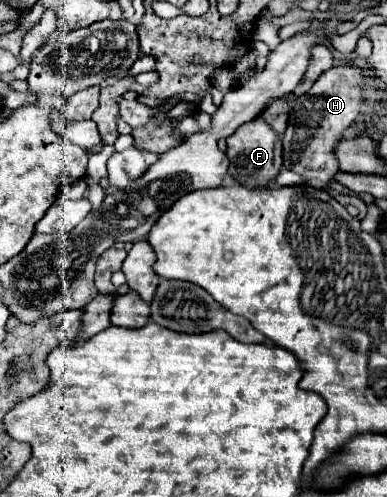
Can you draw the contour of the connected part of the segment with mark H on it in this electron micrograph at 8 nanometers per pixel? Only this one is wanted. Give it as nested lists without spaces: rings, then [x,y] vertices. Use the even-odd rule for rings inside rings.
[[[339,65],[331,67],[327,73],[323,73],[315,85],[295,101],[295,111],[289,115],[289,123],[283,135],[283,165],[289,171],[295,171],[309,181],[327,185],[333,177],[333,173],[339,171],[337,159],[335,159],[335,145],[339,139],[343,139],[345,131],[355,123],[355,117],[361,113],[361,107],[365,103],[363,95],[365,89],[361,87],[363,81],[369,77],[363,75],[363,69],[351,67],[351,65]]]

